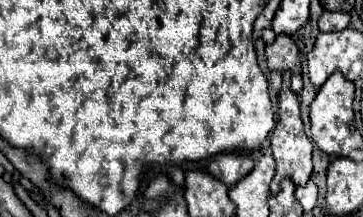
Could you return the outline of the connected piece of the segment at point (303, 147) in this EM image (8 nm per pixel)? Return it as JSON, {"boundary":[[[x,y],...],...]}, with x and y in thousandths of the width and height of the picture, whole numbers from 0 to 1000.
{"boundary":[[[780,336],[780,410],[769,429],[769,558],[763,558],[758,604],[747,622],[747,687],[752,687],[752,724],[763,742],[763,797],[758,797],[758,825],[747,843],[747,899],[769,889],[763,843],[774,825],[802,825],[813,853],[840,853],[857,825],[862,668],[840,631],[840,604],[835,604],[835,567],[824,539],[824,465],[818,465],[818,438],[807,438],[807,419],[802,419],[796,336]]]}

